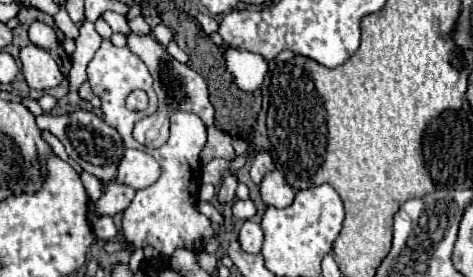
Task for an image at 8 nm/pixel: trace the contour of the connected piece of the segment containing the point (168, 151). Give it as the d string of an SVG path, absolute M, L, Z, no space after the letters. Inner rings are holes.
M176 111L169 119L170 133L168 143L158 149L150 149L148 153L156 157L162 165L160 179L146 187L138 189L130 205L122 213L122 235L138 249L138 247L154 247L164 255L172 255L178 247L190 249L194 241L204 239L206 251L216 253L216 231L212 223L198 213L198 181L200 181L200 151L207 140L207 128L198 115L188 111Z

